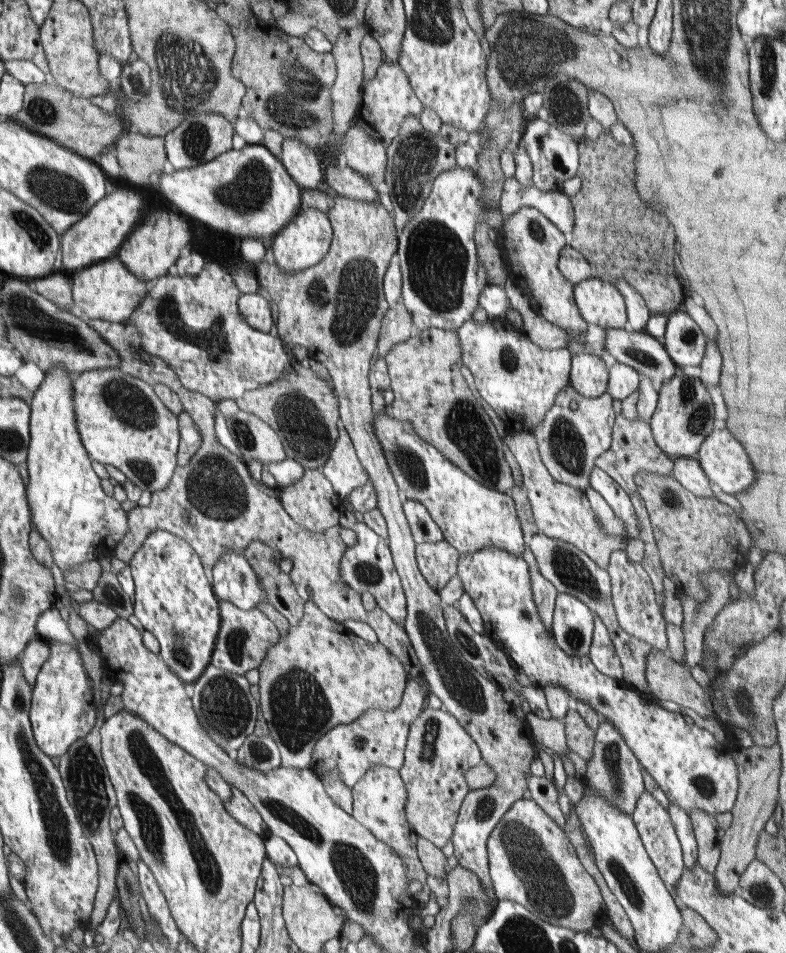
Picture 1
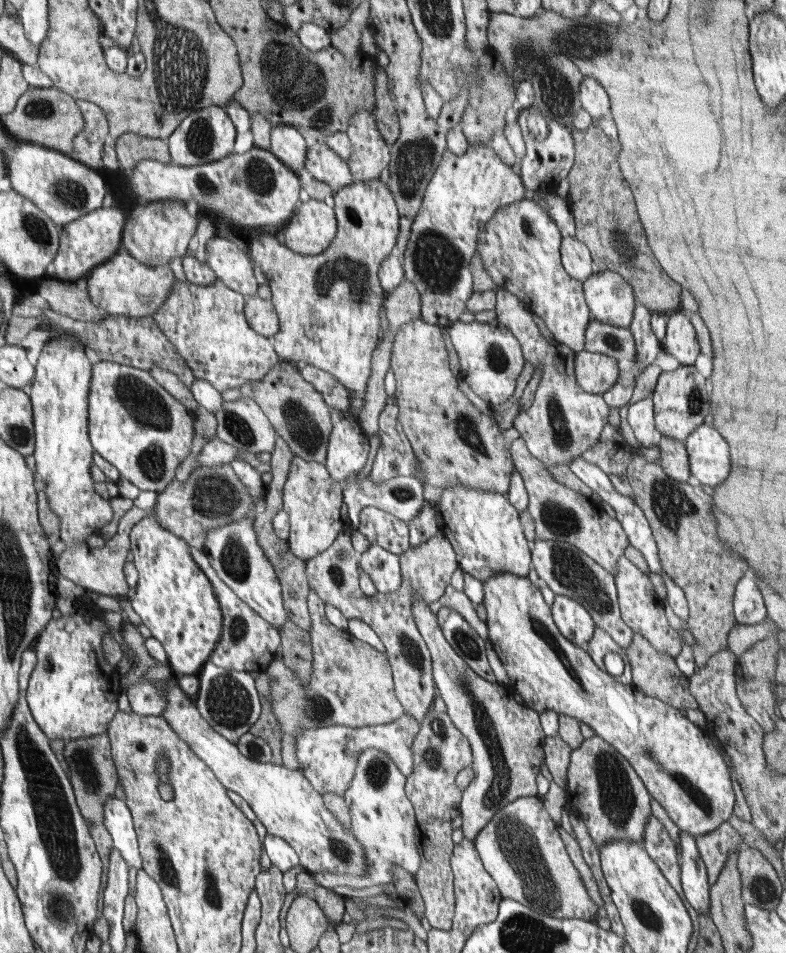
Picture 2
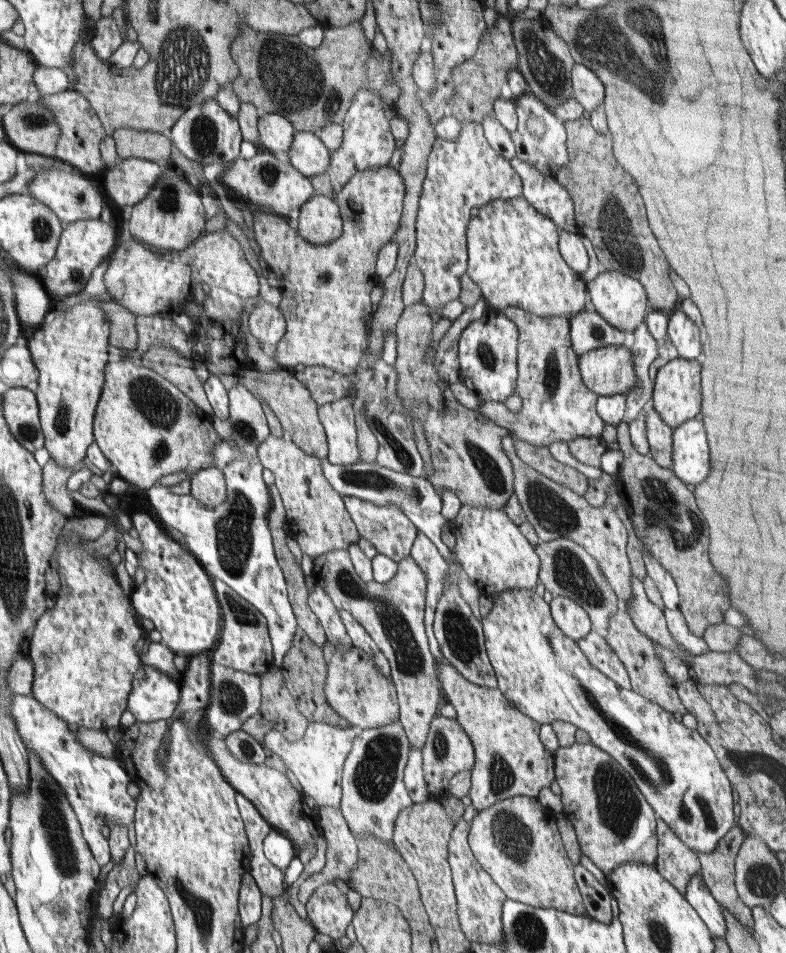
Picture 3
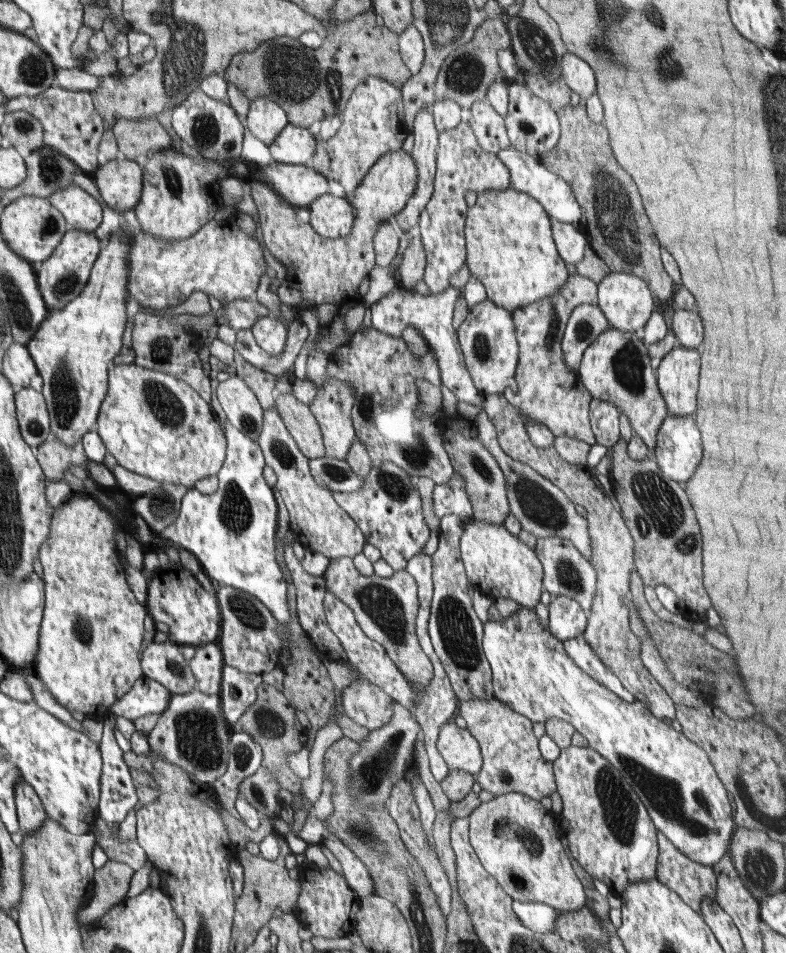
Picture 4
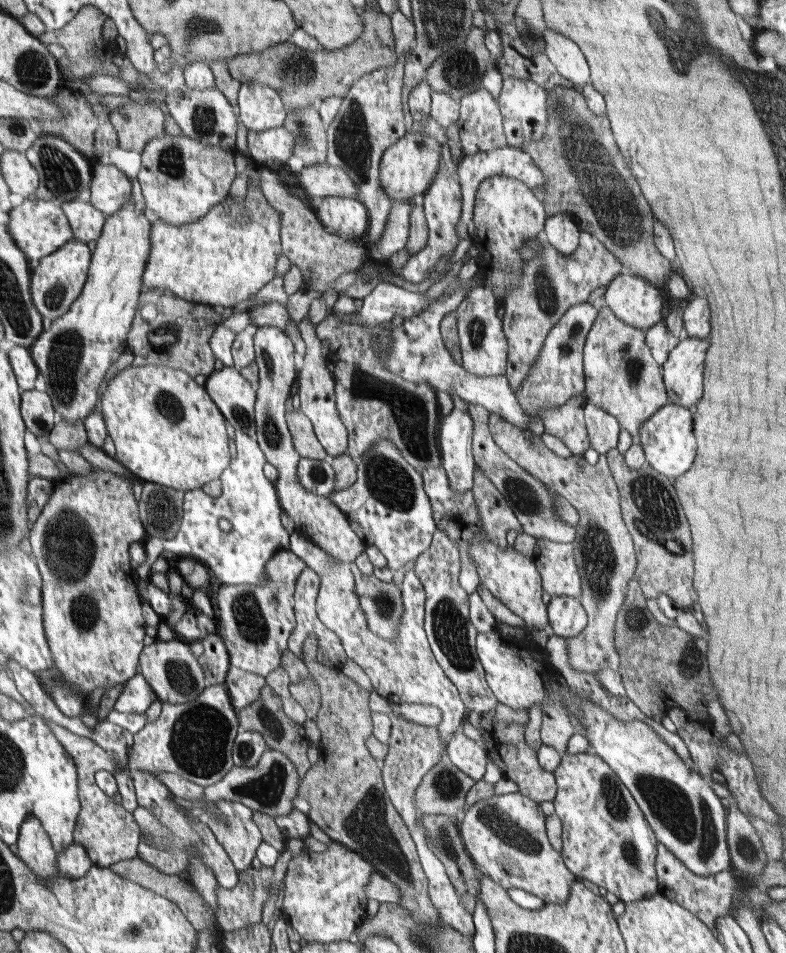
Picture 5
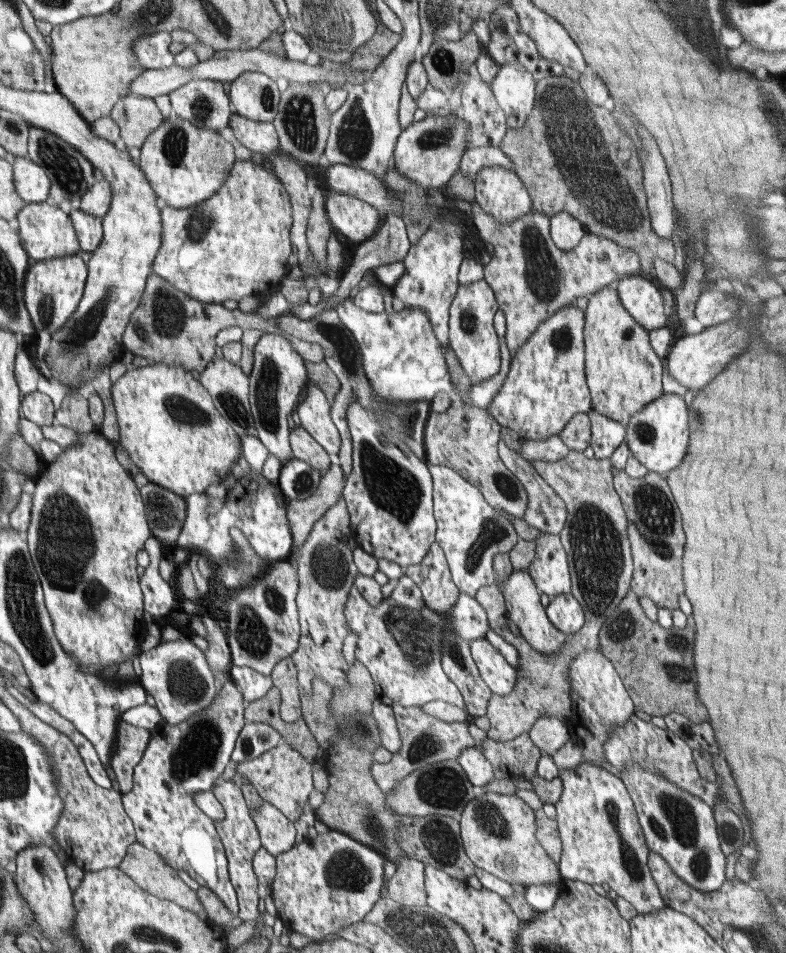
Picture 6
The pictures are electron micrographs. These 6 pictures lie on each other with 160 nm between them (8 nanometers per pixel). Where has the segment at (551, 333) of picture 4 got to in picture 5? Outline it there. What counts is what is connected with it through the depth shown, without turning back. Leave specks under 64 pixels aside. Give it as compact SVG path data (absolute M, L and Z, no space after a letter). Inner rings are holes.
M581 232L578 249L572 254L558 252L552 248L549 242L544 242L542 251L538 251L538 254L540 256L525 260L521 283L519 286L513 286L504 295L504 299L502 299L504 307L503 323L508 341L508 368L506 376L513 392L520 390L525 378L529 375L529 370L539 357L548 333L564 317L569 308L576 304L587 302L593 290L596 290L599 286L607 287L616 275L626 272L621 262L598 239L588 232ZM577 396L560 406L539 412L545 432L560 438L574 455L583 455L590 448L584 420L585 403L585 396Z

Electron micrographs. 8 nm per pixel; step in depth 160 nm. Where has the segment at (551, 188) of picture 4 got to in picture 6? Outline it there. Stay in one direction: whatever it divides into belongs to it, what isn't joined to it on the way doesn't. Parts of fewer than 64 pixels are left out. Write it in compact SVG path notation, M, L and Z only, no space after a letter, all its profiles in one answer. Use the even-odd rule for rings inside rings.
M469 147L462 156L460 171L464 175L468 175L474 182L474 178L484 169L484 166L494 165L513 169L512 160L500 147ZM438 222L431 224L432 228L411 246L404 258L405 275L399 282L391 286L393 297L404 303L404 309L420 308L426 312L436 336L445 346L450 339L450 310L452 300L459 288L459 268L465 259L462 224Z

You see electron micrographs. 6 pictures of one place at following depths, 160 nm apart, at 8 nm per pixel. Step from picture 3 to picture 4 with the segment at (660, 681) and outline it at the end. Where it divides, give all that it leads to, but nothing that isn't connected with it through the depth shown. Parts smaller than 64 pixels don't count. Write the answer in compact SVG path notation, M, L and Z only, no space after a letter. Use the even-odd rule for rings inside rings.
M503 393L483 395L482 402L484 410L492 420L498 432L500 446L503 451L511 456L513 459L520 461L532 467L536 472L539 472L544 478L552 481L560 490L566 493L566 496L576 505L584 506L587 512L586 518L588 521L588 532L591 540L592 554L590 563L596 569L597 583L596 594L592 603L592 608L588 613L587 627L582 635L586 637L588 646L594 650L594 654L600 658L600 662L612 672L626 690L632 695L643 695L648 701L651 714L658 719L675 719L675 704L672 702L672 697L666 694L666 690L649 674L647 669L641 662L641 641L629 627L629 608L625 603L625 598L630 596L630 575L631 570L635 568L634 560L634 539L630 534L627 524L624 522L622 515L617 508L614 508L612 500L606 495L602 489L596 476L585 466L578 464L570 464L564 460L555 450L554 447L538 448L532 444L525 422L523 418L517 413L516 408L508 402L508 399Z

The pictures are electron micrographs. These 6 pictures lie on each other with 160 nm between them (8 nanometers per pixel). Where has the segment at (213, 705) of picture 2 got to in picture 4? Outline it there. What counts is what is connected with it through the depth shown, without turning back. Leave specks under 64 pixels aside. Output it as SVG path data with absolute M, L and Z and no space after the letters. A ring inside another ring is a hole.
M224 665L222 670L220 700L223 702L224 719L234 726L244 712L256 702L258 686L262 675L240 672L239 669Z

